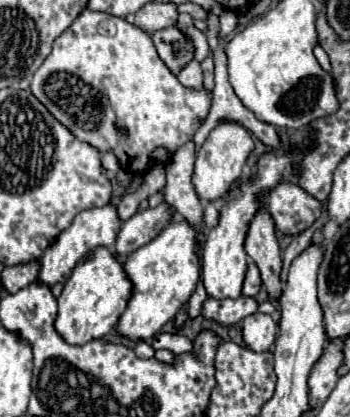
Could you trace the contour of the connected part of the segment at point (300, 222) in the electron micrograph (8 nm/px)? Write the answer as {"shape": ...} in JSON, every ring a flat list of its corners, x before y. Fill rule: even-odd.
{"shape":[[279,183,269,193,265,209,283,235,299,235,321,217,321,203,293,183]]}

